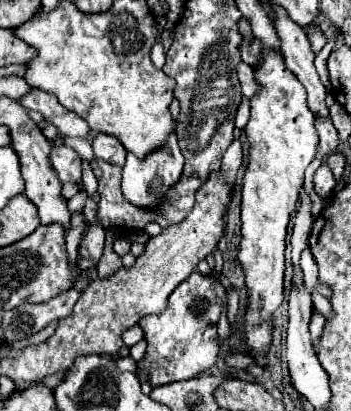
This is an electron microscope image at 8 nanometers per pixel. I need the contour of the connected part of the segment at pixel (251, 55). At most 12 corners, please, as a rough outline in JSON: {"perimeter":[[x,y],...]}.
{"perimeter":[[243,37],[241,59],[253,67],[261,59],[261,41]]}

